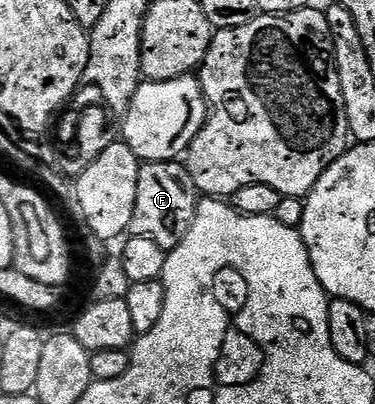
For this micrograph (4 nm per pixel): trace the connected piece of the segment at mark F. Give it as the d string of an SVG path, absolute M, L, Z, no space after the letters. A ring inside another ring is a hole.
M151 160L138 170L136 210L132 210L130 232L140 238L152 238L156 246L175 248L188 234L198 209L200 193L188 174L185 163L172 160Z

